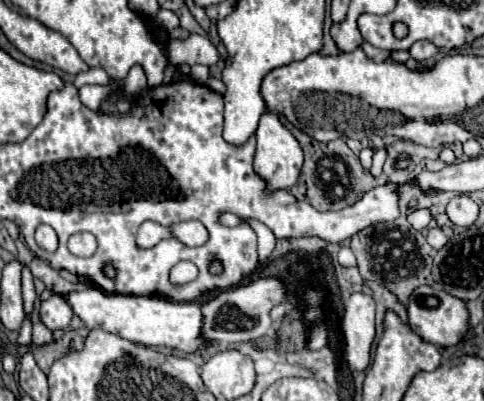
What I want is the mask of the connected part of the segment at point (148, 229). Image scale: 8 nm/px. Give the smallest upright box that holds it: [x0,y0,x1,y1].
[137,222,171,248]

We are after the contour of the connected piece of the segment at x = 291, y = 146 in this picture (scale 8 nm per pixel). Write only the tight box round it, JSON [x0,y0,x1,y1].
[255,112,303,190]

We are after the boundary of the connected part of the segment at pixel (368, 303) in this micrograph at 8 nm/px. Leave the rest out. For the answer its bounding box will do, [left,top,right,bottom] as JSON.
[343,292,375,372]

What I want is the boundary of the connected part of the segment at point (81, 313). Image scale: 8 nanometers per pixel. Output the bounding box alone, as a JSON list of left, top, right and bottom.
[61,288,203,352]

